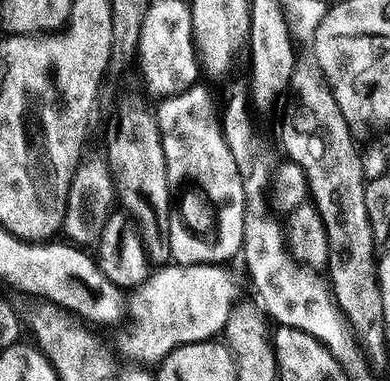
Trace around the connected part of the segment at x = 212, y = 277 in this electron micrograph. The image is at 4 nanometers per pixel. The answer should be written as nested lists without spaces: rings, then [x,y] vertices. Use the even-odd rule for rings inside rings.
[[[172,262],[152,270],[146,281],[129,295],[129,319],[132,319],[130,358],[139,365],[155,365],[181,345],[215,339],[218,331],[220,334],[231,320],[236,310],[235,302],[239,299],[239,279],[229,268],[222,263]]]

